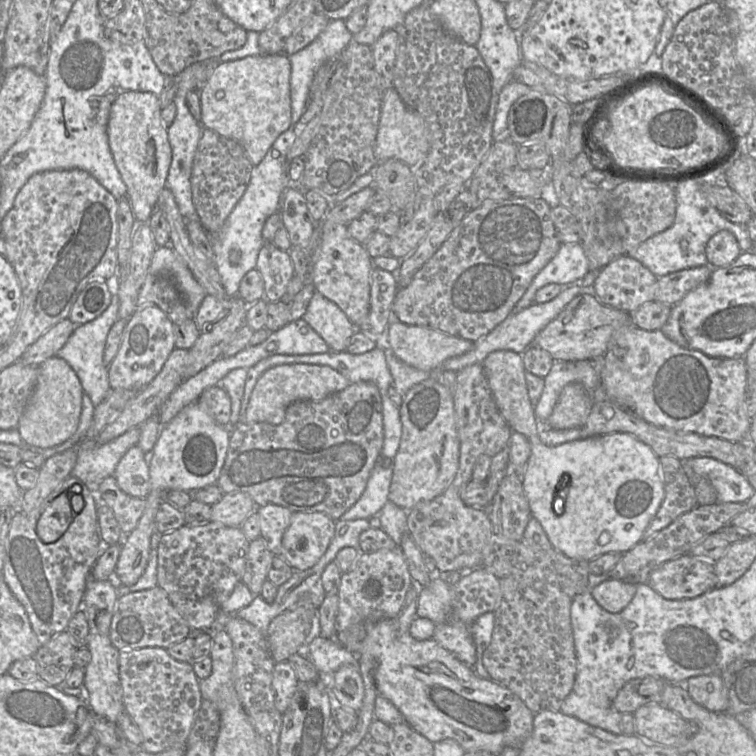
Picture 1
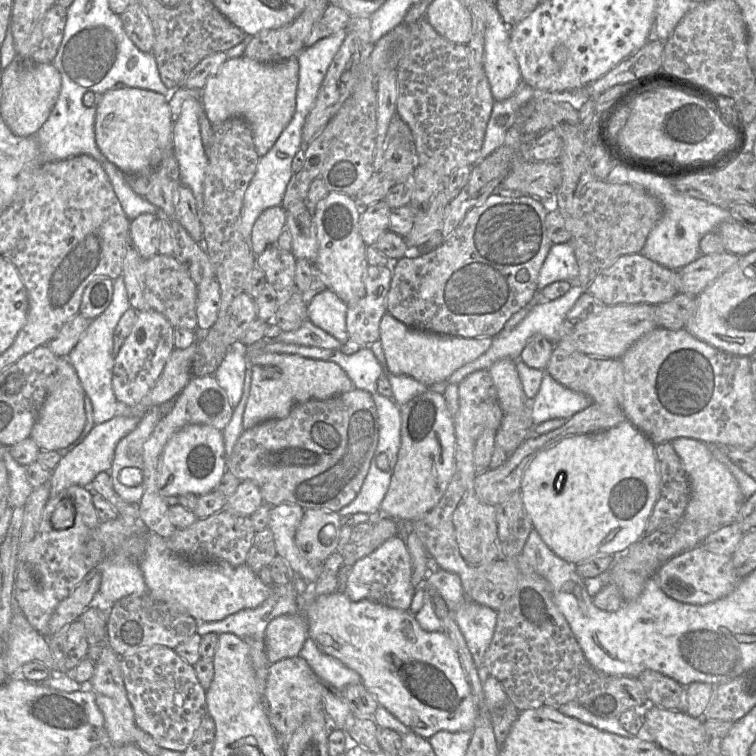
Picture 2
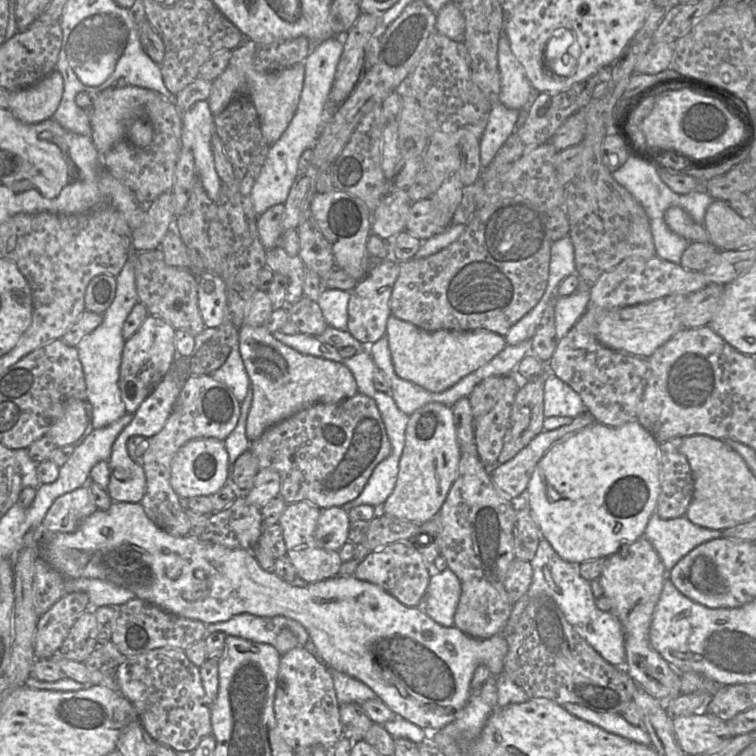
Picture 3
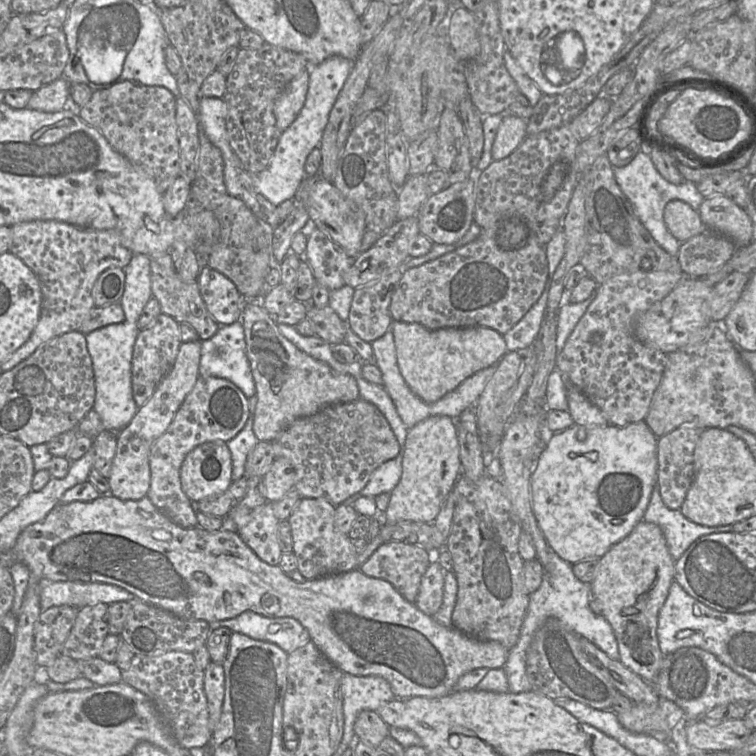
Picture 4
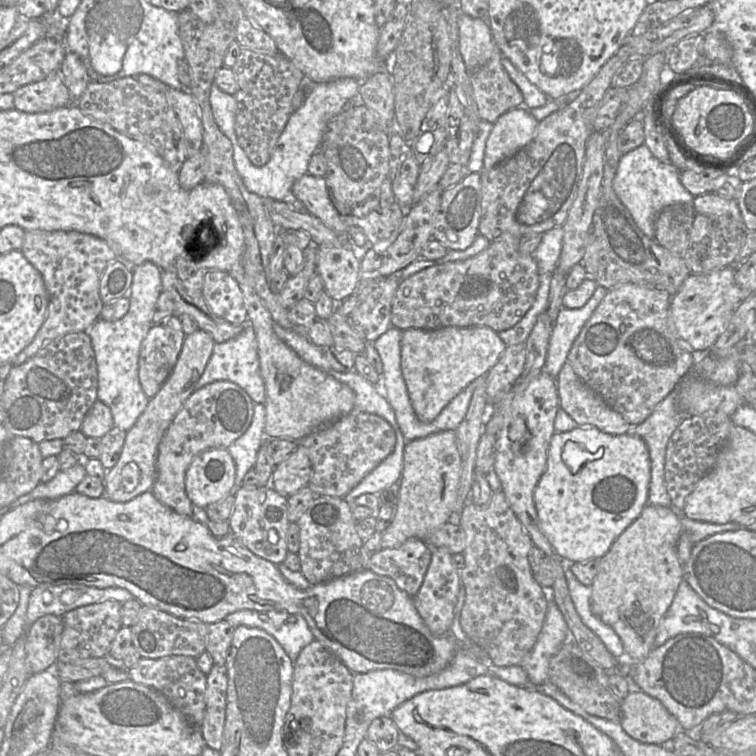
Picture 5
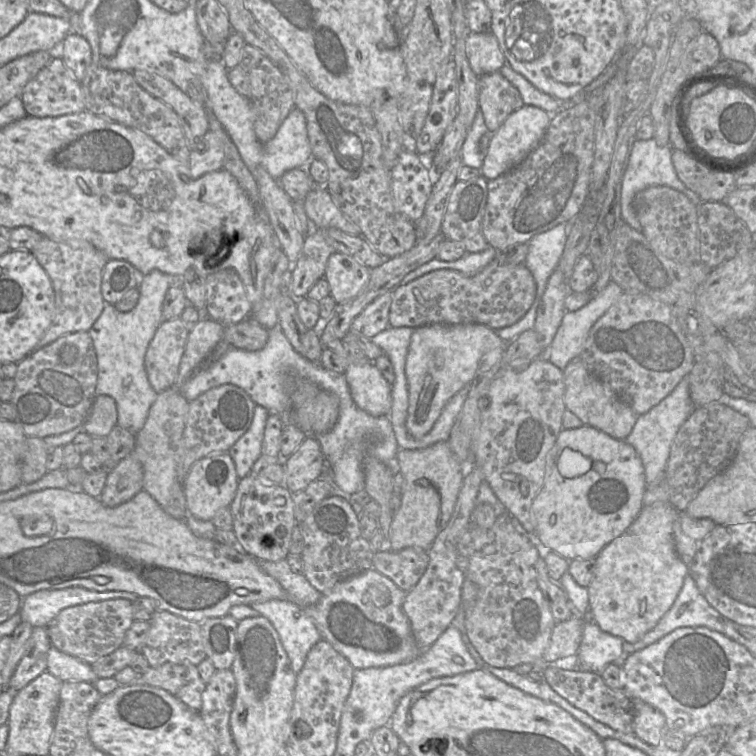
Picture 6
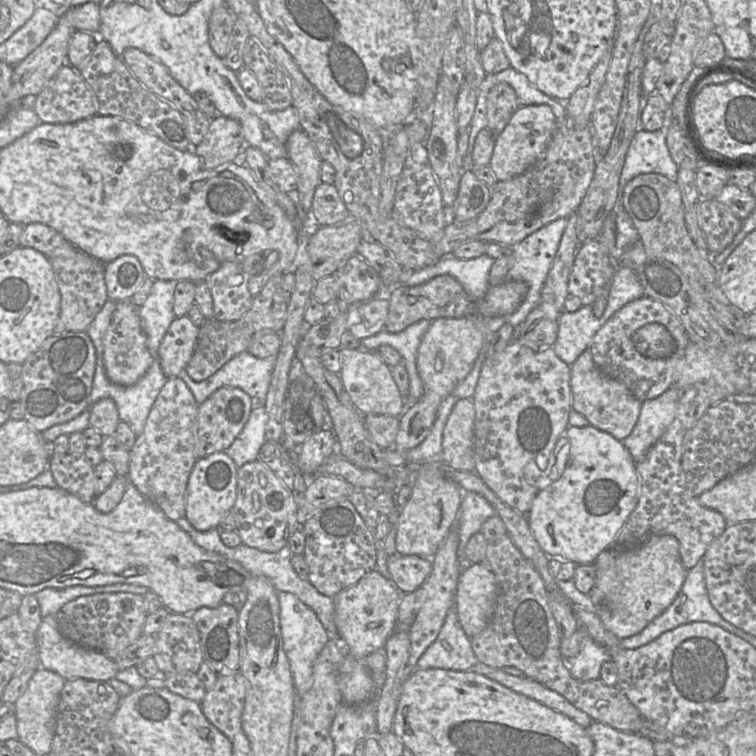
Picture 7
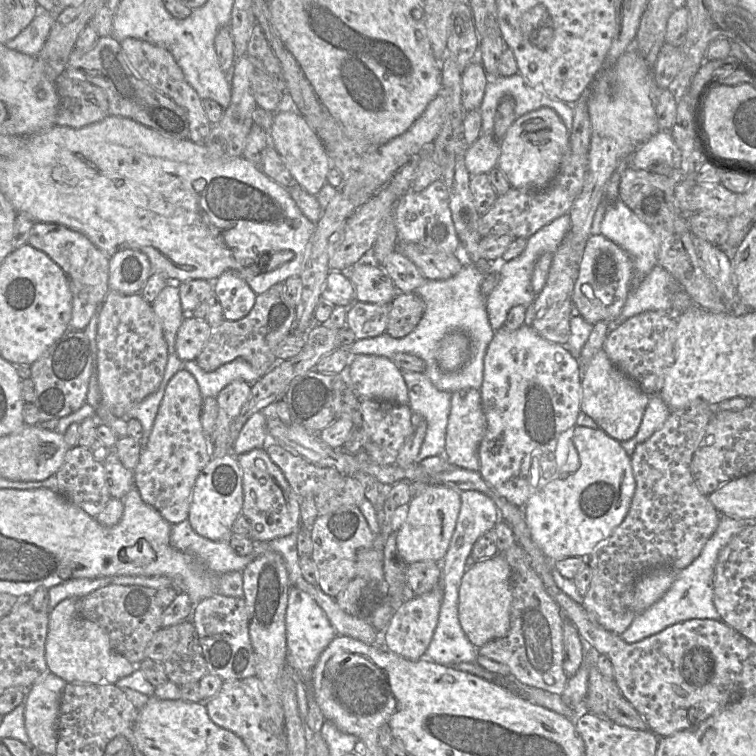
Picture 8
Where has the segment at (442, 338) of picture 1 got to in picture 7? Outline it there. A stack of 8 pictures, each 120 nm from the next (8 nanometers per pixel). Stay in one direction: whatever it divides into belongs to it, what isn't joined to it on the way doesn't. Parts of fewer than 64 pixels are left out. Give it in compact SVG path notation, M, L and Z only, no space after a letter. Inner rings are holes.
M481 317L437 318L431 321L417 351L416 366L422 381L422 396L406 408L399 418L399 430L394 449L401 453L418 446L430 432L440 402L461 383L471 371L484 344L485 321ZM438 352L443 353L440 371L434 367Z

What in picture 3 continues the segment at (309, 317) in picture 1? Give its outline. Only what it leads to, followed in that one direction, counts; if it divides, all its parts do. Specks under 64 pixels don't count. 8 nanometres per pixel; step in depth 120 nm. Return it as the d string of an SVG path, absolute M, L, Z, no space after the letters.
M323 289L317 304L328 326L339 330L347 329L349 300L349 291Z

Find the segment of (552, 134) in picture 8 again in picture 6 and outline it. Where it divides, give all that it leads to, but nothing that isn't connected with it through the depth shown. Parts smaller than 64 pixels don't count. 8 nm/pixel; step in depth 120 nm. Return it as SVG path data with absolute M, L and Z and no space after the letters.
M524 105L507 117L492 133L488 150L484 156L481 173L487 180L493 180L520 164L541 142L549 126L551 114L535 107Z

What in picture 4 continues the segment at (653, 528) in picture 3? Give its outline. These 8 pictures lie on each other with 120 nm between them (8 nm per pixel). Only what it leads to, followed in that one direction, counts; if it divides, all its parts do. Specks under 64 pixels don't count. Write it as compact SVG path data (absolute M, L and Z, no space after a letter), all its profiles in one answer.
M657 483L653 487L643 520L661 528L669 553L675 561L700 537L733 530L732 525L710 527L694 523L687 519L679 509L666 507L661 499Z

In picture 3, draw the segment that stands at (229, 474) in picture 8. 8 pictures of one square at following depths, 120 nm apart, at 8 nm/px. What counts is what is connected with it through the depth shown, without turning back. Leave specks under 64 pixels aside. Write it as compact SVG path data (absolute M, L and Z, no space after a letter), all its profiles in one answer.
M198 438L185 443L171 465L170 483L180 498L211 496L229 481L229 455L224 442L216 438Z

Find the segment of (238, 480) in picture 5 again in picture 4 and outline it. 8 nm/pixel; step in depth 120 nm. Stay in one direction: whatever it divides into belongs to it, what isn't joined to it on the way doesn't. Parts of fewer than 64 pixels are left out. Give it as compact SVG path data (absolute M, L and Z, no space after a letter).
M256 395L248 399L249 415L242 430L227 442L232 459L232 480L245 476L245 463L248 453L257 444L258 439L253 432L253 421L258 398Z

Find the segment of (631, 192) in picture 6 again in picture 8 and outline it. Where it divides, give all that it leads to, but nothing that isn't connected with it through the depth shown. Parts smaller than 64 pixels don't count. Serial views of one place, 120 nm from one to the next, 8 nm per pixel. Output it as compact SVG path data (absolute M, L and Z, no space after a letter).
M660 130L633 153L629 158L629 166L647 171L658 163L673 167L675 145L671 134L667 130Z

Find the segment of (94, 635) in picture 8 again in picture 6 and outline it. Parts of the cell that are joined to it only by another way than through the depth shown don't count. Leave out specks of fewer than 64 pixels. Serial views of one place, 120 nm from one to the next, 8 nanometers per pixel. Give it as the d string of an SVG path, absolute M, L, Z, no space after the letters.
M53 645L48 651L47 671L63 682L84 681L93 683L98 679L91 664L61 652Z

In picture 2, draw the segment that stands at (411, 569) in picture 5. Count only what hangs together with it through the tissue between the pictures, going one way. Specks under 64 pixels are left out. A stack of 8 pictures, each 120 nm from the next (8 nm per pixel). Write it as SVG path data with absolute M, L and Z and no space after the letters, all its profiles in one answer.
M400 536L391 537L374 552L358 560L351 569L345 588L352 601L370 600L402 611L410 610L415 592L411 583L411 556Z

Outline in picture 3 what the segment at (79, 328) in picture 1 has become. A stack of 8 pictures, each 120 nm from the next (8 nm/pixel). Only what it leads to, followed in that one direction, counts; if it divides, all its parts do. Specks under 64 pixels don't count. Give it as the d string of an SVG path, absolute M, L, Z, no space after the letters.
M127 260L116 277L116 281L116 295L110 307L103 314L102 323L77 345L86 382L87 400L93 408L94 429L106 427L127 413L121 398L119 377L122 353L126 342L122 335L123 325L134 306L139 302L132 260Z

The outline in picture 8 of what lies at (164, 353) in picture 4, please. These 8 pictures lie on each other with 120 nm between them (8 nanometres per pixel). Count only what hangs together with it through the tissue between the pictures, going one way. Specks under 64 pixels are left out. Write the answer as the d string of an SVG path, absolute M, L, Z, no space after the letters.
M191 315L184 317L175 341L175 351L183 362L195 360L204 348L211 333L211 326L206 320L199 320Z

